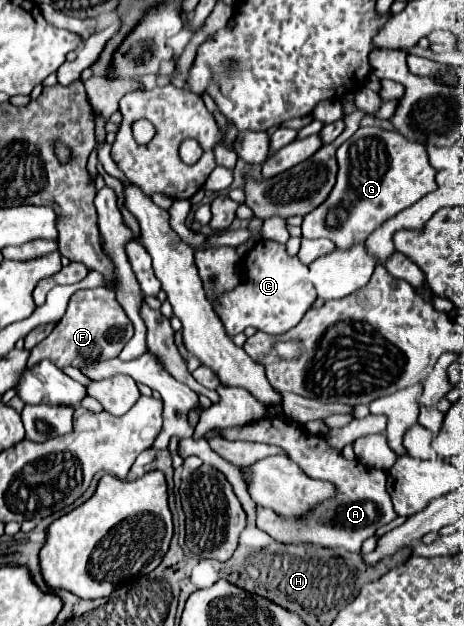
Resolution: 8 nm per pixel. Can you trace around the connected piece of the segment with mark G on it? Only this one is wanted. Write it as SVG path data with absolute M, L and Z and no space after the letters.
M360 127L348 141L344 141L344 143L340 145L336 157L338 157L338 165L340 165L340 169L338 169L338 181L336 181L336 185L334 185L330 197L328 197L322 205L318 205L318 209L314 209L314 213L308 213L308 215L304 217L304 223L302 223L302 237L306 237L306 239L320 239L320 237L326 237L326 239L332 239L336 245L354 245L354 241L364 241L364 239L366 239L374 229L378 229L384 221L388 221L390 217L394 217L394 215L400 213L402 209L412 207L412 205L418 203L424 195L432 193L432 191L438 187L436 181L434 181L436 169L428 163L426 147L420 145L420 143L410 143L408 139L404 139L404 137L402 137L400 133L396 133L396 131L386 131L386 129L382 129L382 127Z

